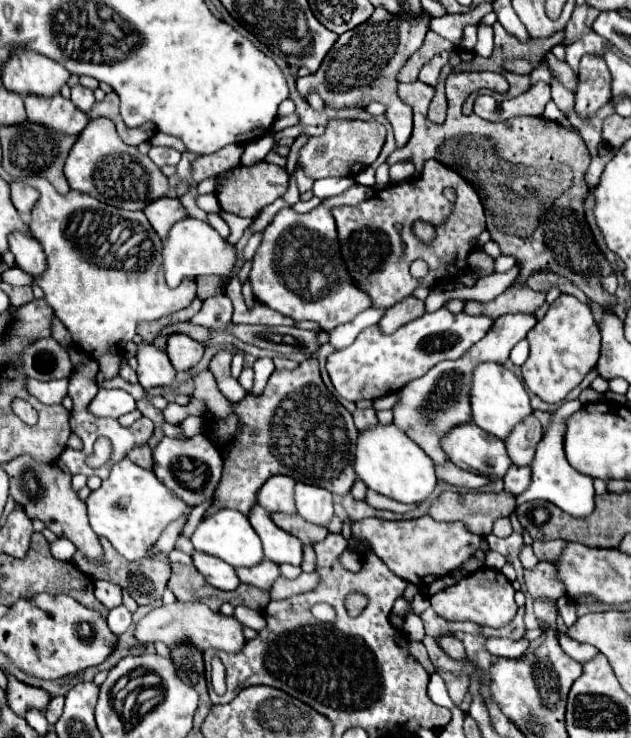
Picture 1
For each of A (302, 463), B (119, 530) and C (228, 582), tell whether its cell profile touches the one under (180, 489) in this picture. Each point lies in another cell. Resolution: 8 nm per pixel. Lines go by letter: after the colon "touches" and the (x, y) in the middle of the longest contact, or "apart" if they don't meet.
A: touches (221, 477)
B: touches (169, 488)
C: apart

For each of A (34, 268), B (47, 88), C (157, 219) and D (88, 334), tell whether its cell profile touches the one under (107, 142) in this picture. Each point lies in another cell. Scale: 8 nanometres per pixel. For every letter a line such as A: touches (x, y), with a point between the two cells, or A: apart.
A: apart
B: apart
C: touches (152, 201)
D: touches (90, 196)

